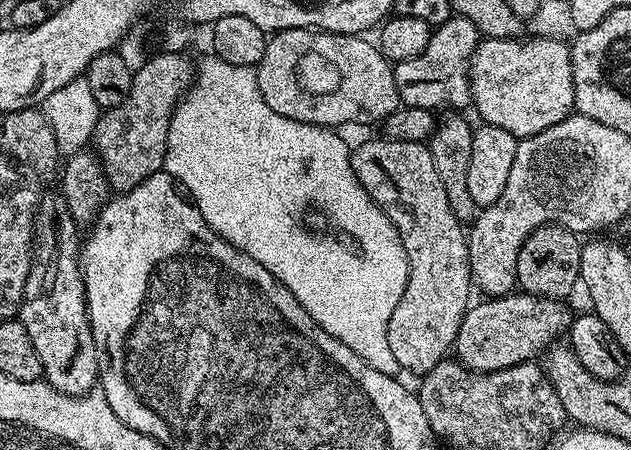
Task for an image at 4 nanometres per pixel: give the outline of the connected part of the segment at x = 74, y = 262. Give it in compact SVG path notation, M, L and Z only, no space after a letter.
M61 218L60 227L56 230L56 255L41 262L39 259L33 265L18 320L26 328L34 344L34 352L38 352L38 360L42 360L43 377L48 385L60 394L83 396L97 385L98 355L92 326L88 322L88 301L78 242L76 246L78 227L71 218Z

